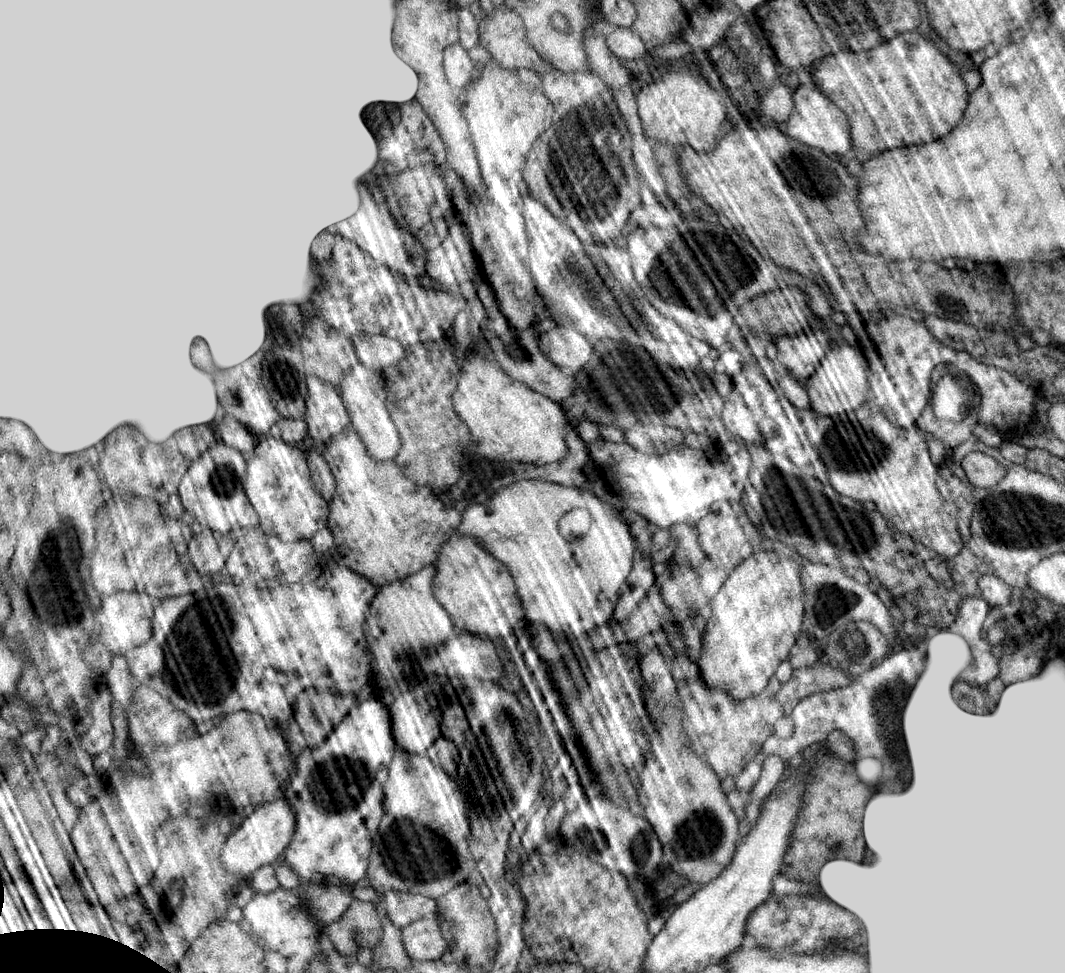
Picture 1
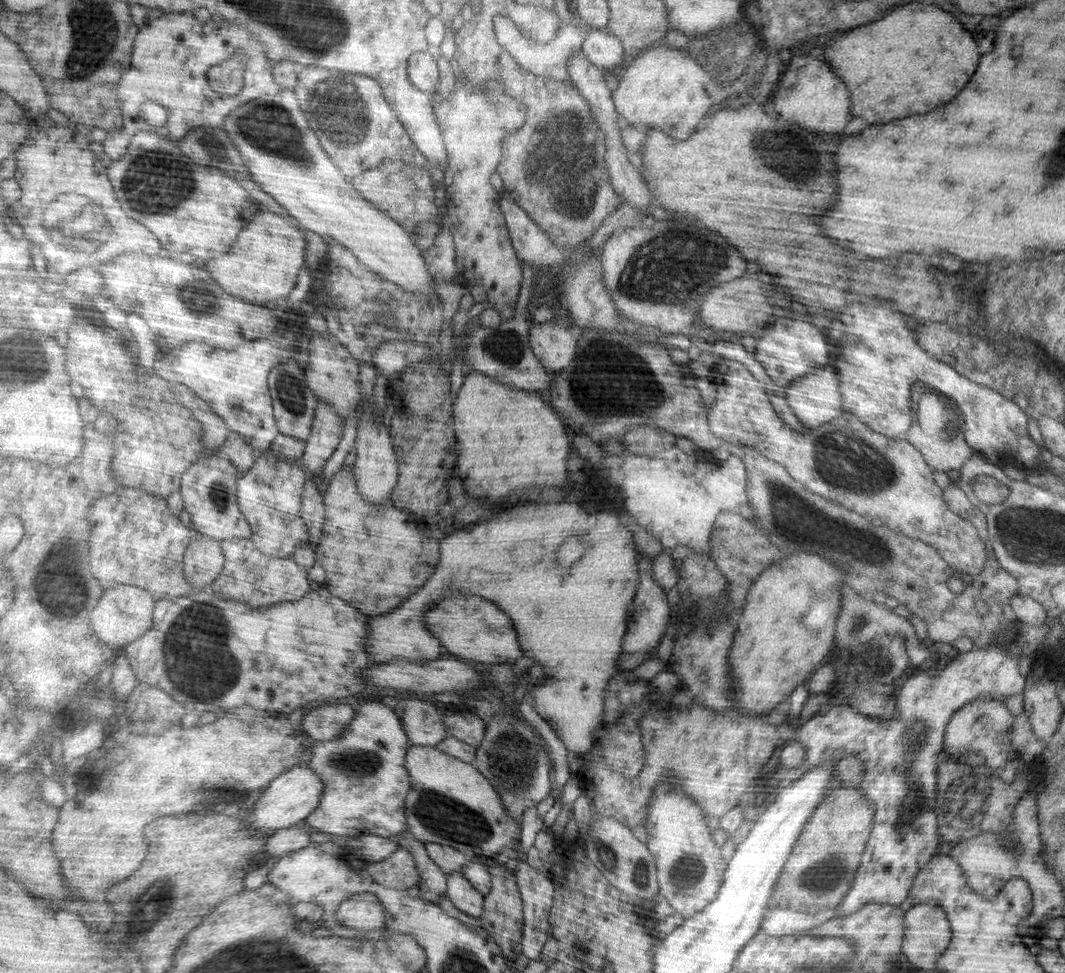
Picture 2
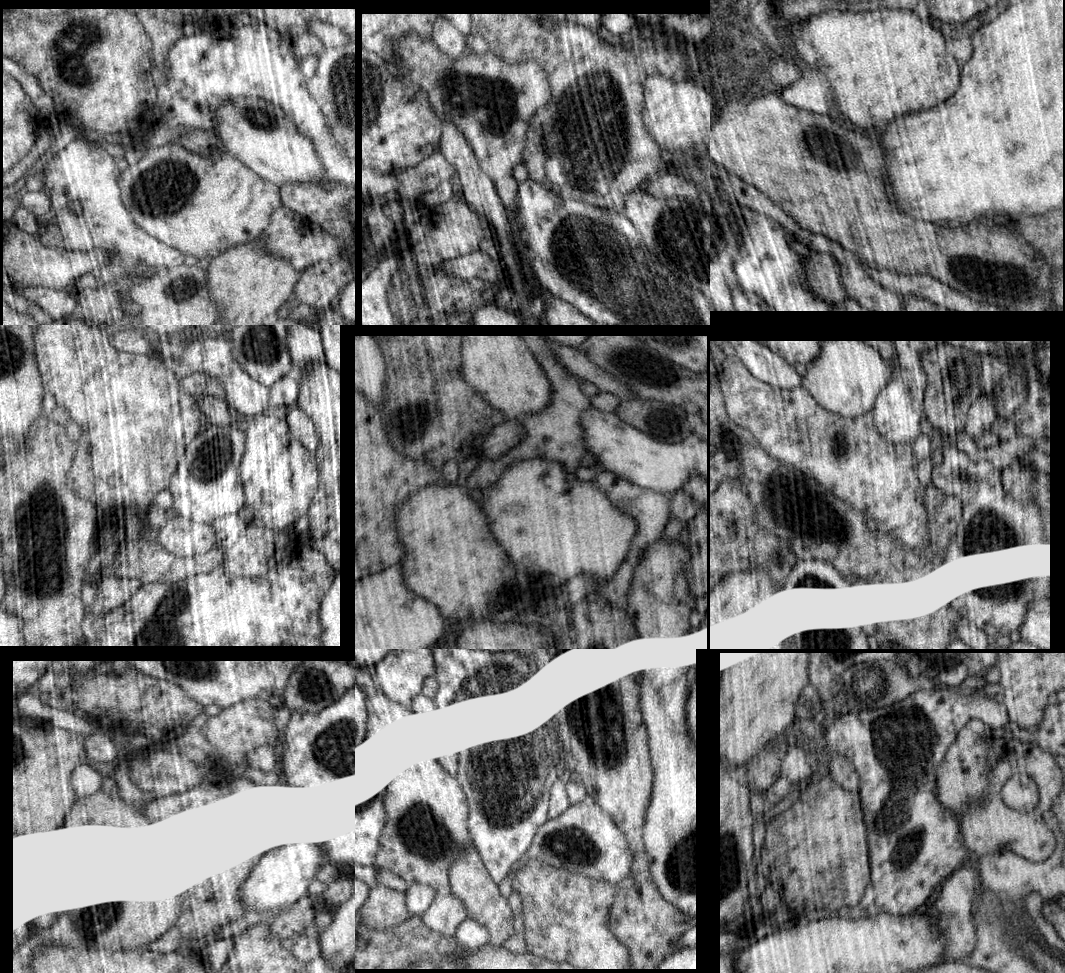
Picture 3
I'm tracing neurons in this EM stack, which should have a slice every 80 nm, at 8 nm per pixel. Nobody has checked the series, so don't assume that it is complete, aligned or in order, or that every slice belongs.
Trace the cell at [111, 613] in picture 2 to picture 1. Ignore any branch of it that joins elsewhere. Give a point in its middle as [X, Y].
[126, 621]

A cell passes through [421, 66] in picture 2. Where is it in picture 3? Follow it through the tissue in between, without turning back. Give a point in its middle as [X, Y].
[446, 35]

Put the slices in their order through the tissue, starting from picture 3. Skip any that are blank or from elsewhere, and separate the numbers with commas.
3, 1, 2

